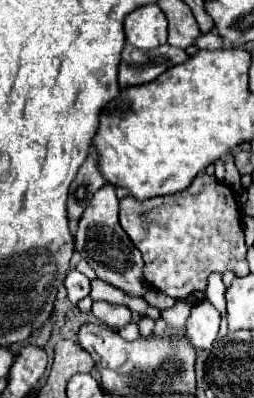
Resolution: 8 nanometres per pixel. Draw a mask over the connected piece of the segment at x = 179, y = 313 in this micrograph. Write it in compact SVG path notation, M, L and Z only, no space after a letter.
M177 301L171 309L165 309L161 311L161 317L175 329L183 329L185 327L185 321L189 317L189 311L191 311L193 303L185 303L185 301Z

